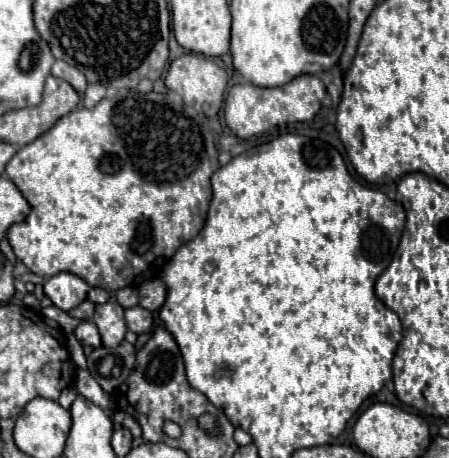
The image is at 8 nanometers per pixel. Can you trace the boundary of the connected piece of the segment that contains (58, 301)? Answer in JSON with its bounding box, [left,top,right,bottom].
[43,273,89,311]

